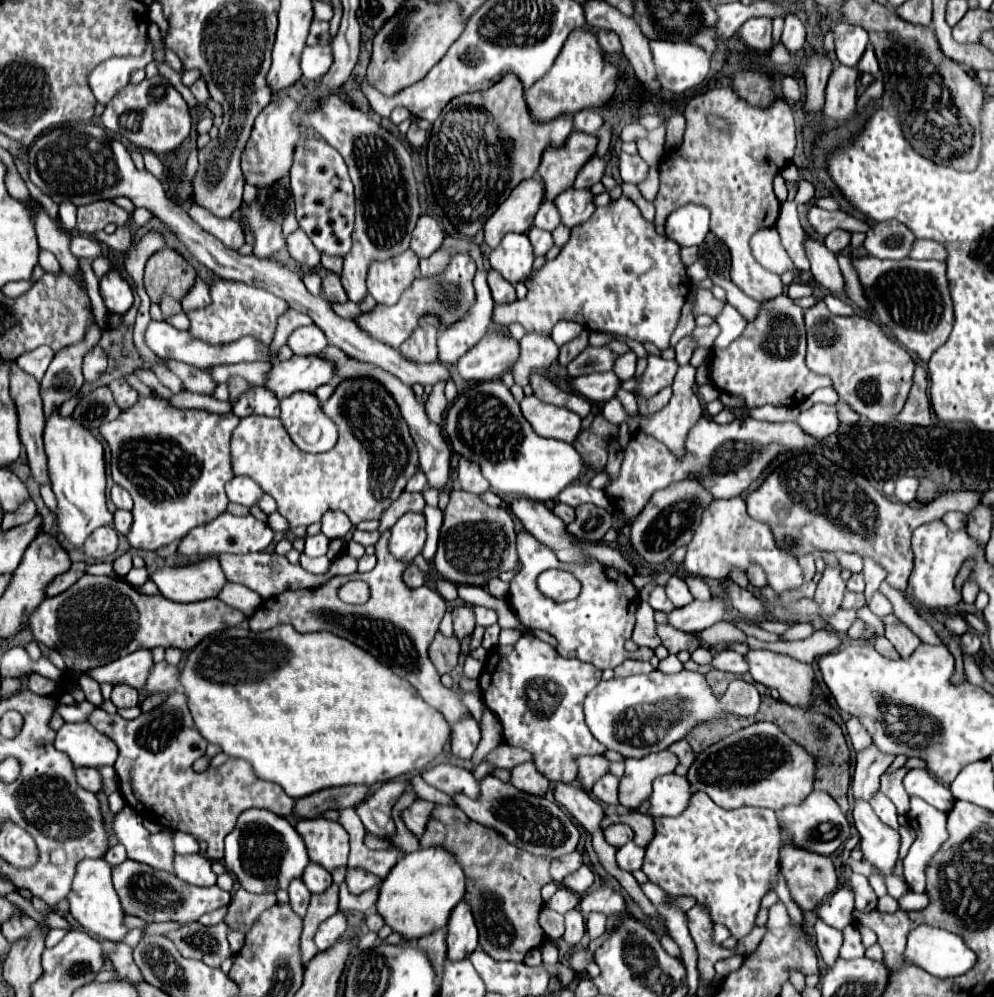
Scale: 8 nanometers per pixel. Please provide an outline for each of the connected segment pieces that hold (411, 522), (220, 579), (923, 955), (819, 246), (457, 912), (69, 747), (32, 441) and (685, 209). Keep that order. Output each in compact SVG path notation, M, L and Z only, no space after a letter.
M408 512L404 514L394 526L392 526L392 536L390 536L390 552L394 558L412 564L414 558L422 552L426 532L424 532L424 514L414 514Z
M204 558L186 566L162 566L152 574L162 596L172 602L196 602L216 598L226 584L218 558Z
M918 926L910 932L904 956L908 958L908 962L914 962L916 966L924 968L926 972L930 972L932 976L938 976L938 978L966 974L976 964L976 954L964 944L964 940L960 936L956 936L948 930L932 928L932 926Z
M808 238L806 254L808 254L808 260L812 264L814 280L820 286L824 286L826 290L830 290L832 294L848 298L848 294L846 294L846 280L844 280L842 270L838 266L836 254L832 254L822 242L818 242L814 238Z
M462 900L450 914L446 944L448 944L448 958L452 960L462 960L470 956L478 946L478 928L474 922L472 908L466 900Z
M88 722L64 724L56 732L54 746L68 754L74 766L112 766L118 758L116 744Z
M12 364L10 372L10 396L14 400L18 412L18 432L20 440L28 452L28 462L32 474L38 484L48 482L48 466L46 466L46 452L44 452L44 412L40 400L40 384L24 374L16 364Z
M688 202L674 210L666 220L666 236L680 246L702 244L710 232L710 210Z

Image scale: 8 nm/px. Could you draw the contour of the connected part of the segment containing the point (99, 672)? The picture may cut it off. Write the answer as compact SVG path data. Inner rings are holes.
M136 650L124 658L118 658L116 662L92 668L92 670L88 670L88 674L98 684L104 684L104 682L108 682L112 686L128 684L128 686L140 690L146 682L150 666L152 666L150 650Z

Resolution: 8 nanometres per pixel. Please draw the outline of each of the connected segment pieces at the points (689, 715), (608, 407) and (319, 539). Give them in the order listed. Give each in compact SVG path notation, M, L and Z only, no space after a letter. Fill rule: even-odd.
M654 670L650 674L600 680L584 700L584 714L590 732L608 750L616 750L624 758L642 758L646 754L666 750L676 740L682 740L698 722L714 720L720 712L754 716L758 706L758 690L742 678L732 680L726 694L716 698L704 676L698 672L682 670L668 676Z
M608 400L606 404L604 404L604 408L602 408L602 416L610 422L610 424L622 424L622 422L626 422L626 414L624 414L624 408L622 408L622 404L618 402L618 400Z
M316 534L316 536L308 536L306 538L306 548L304 548L304 554L306 556L324 556L328 552L328 544L330 540L324 536L324 534Z

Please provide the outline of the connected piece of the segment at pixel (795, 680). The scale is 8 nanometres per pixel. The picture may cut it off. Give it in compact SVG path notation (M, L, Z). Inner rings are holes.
M748 650L744 656L750 676L766 688L776 688L790 706L806 706L812 696L814 670L810 664L770 650Z

